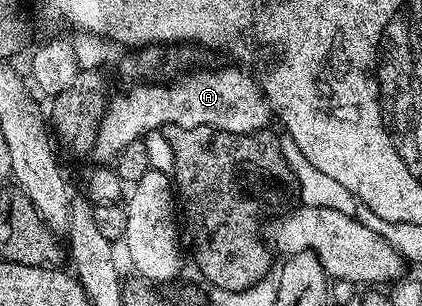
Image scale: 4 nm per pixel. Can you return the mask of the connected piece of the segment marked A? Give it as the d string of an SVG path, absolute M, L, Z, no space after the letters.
M220 66L215 70L192 70L180 76L175 88L155 88L152 83L140 82L121 96L109 99L104 117L98 126L94 147L97 161L112 162L130 142L143 138L148 132L163 130L167 124L183 128L217 128L220 132L246 134L267 129L274 113L259 84L247 71L236 66Z

